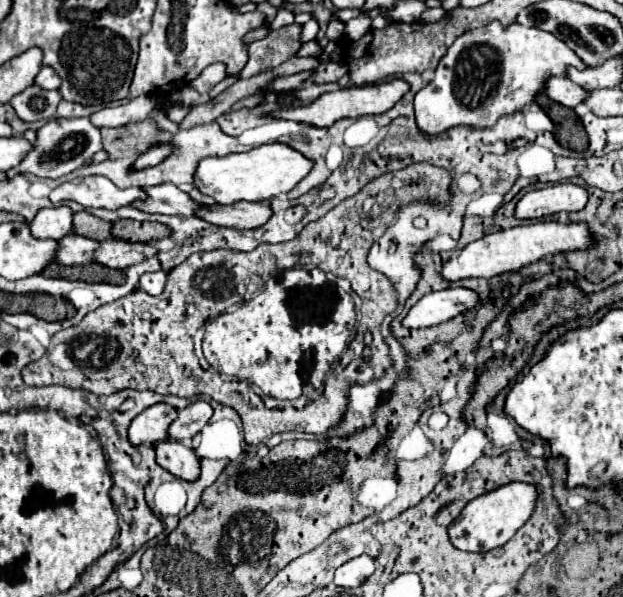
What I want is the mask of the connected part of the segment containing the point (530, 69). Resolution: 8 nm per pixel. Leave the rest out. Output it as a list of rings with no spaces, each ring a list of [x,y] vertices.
[[[500,23],[460,35],[440,59],[434,79],[416,93],[416,125],[422,133],[438,135],[452,127],[494,127],[502,115],[512,115],[530,105],[552,75],[566,75],[568,67],[584,69],[586,63],[558,37],[518,23],[506,29]]]

